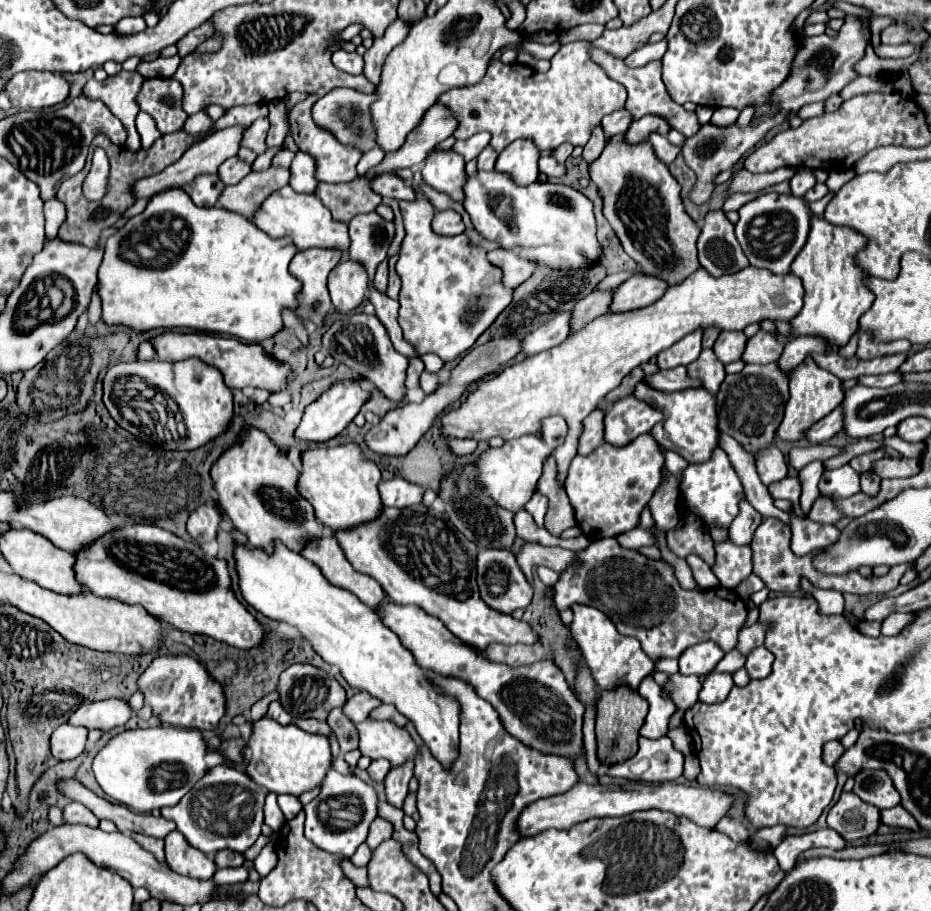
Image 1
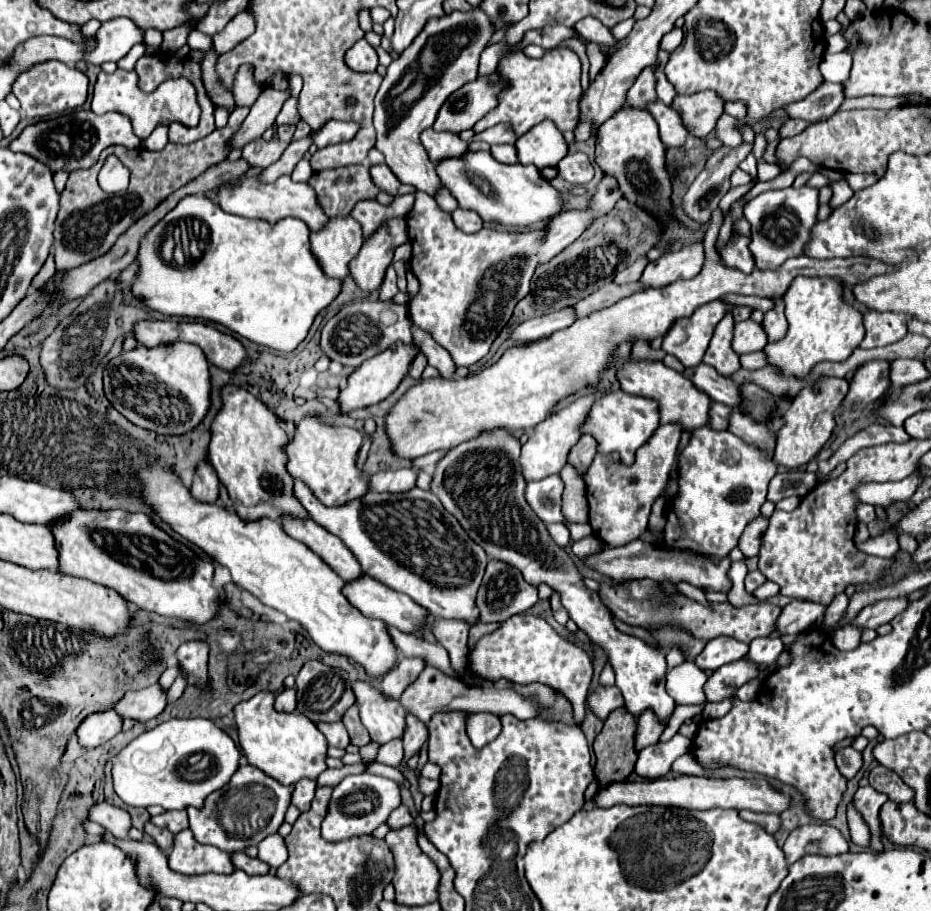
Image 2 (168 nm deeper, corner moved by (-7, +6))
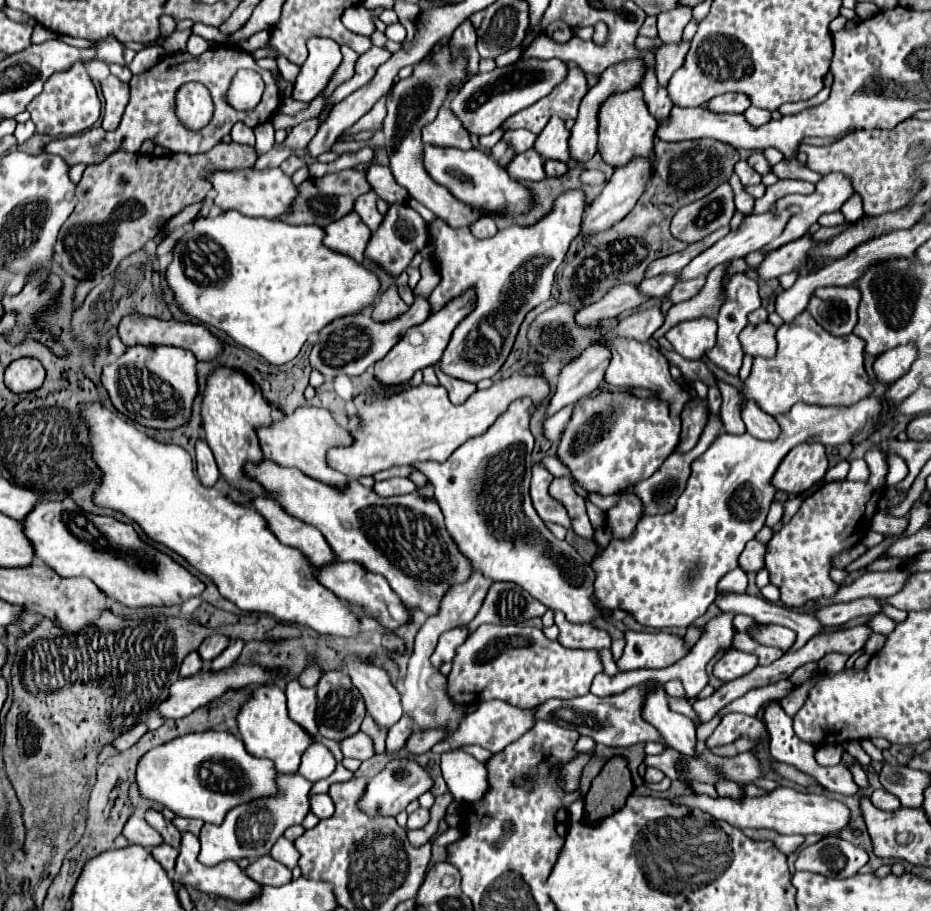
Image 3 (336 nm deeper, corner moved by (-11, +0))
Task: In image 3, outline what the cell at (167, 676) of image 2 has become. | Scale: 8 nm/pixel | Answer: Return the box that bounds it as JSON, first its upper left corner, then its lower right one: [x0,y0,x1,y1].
[181,652,203,678]

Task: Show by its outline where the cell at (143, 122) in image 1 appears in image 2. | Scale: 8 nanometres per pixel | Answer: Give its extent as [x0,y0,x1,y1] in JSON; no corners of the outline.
[143,128,169,150]

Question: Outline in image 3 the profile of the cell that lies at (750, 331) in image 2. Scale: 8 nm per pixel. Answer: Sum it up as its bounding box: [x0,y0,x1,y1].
[739,322,777,358]

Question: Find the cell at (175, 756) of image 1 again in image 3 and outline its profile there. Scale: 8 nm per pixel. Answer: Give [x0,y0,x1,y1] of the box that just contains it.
[135,730,277,824]

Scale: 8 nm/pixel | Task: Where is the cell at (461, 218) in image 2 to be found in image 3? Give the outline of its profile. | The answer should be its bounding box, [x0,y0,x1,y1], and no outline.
[469,216,497,238]

